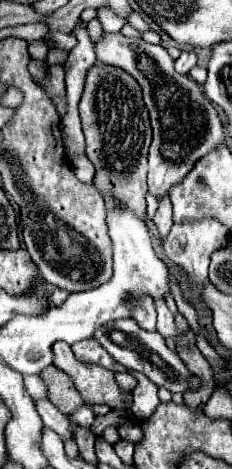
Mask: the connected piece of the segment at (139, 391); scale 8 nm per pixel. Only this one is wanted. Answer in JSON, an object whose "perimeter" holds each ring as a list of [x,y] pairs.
{"perimeter":[[[127,369],[127,372],[137,378],[137,386],[133,390],[133,404],[129,408],[129,412],[135,416],[135,418],[149,418],[153,414],[153,410],[157,408],[159,404],[159,398],[157,398],[157,386],[141,372]]]}

